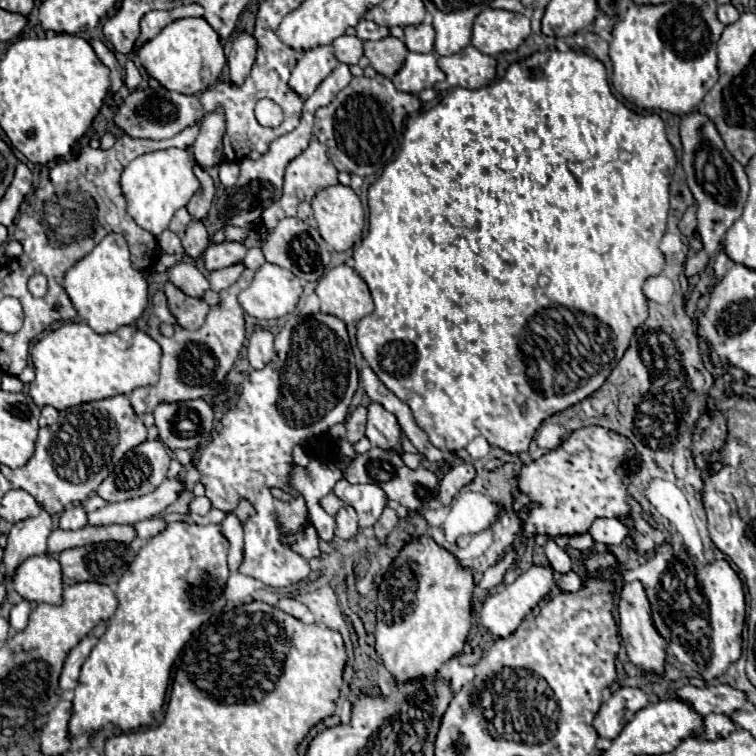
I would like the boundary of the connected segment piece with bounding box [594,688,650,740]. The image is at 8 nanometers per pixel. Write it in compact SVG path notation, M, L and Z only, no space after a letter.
M620 688L608 702L604 702L594 718L594 728L600 738L614 740L622 728L634 718L634 714L646 708L648 696L640 688Z

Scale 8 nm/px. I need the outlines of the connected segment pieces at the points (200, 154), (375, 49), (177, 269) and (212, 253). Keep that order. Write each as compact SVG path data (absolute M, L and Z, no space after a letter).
M218 106L204 118L198 138L192 144L192 156L202 168L212 168L222 158L222 136L226 130L224 110Z
M386 36L384 40L376 40L376 42L364 42L364 54L370 60L370 66L386 76L386 78L394 78L394 74L400 70L400 66L406 60L408 48L394 36Z
M178 262L168 270L170 282L180 288L186 296L192 298L204 298L206 290L210 290L208 280L204 278L204 274L192 264L192 262Z
M220 242L220 244L210 244L204 252L204 262L208 270L218 270L226 268L238 260L242 260L246 254L246 246L242 242Z

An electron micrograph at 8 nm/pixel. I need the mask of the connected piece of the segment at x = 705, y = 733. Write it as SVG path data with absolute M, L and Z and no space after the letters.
M708 714L702 718L702 732L700 736L704 740L716 740L716 738L724 738L734 730L734 722L724 716L724 714Z

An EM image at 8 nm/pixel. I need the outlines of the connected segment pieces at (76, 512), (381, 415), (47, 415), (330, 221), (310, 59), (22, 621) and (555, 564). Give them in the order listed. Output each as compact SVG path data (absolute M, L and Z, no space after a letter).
M82 506L66 508L60 514L60 528L64 528L64 530L78 530L78 528L84 528L86 524L88 524L88 516Z
M372 402L368 406L366 438L382 450L392 450L396 454L404 454L404 450L402 450L402 430L400 430L396 416L390 414L388 410L384 410L376 402Z
M45 406L41 410L41 415L39 419L40 427L51 426L57 422L59 418L59 412L54 410L52 406Z
M330 186L326 190L322 190L320 194L316 194L316 198L312 200L312 210L314 210L314 218L318 222L318 232L320 236L336 250L336 252L346 252L350 250L360 238L362 238L362 230L364 230L364 208L360 198L354 194L354 190L350 186Z
M330 44L310 48L308 52L302 54L302 58L298 60L296 68L292 70L290 86L292 86L294 92L298 92L302 98L308 98L308 96L320 86L320 82L322 82L336 66L338 66L338 60L336 60Z
M22 600L20 604L16 604L12 610L10 610L10 628L16 630L16 632L22 632L26 626L28 626L28 618L30 618L30 612L32 612L32 604L28 600Z
M548 542L548 544L544 546L544 552L546 552L546 558L548 558L550 566L552 566L556 572L566 574L566 572L572 570L572 560L570 560L570 556L566 554L564 548L558 548L554 542Z

